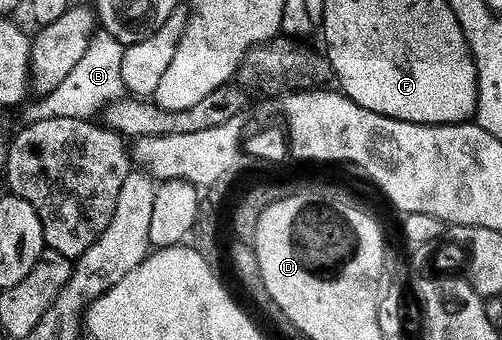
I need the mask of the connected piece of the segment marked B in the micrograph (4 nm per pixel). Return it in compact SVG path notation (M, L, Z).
M98 29L81 56L81 60L67 73L67 78L57 85L52 93L44 94L33 102L30 101L21 109L21 122L29 125L36 120L53 118L88 118L92 119L100 113L110 102L117 101L126 93L122 78L122 52L124 46L115 40L110 33Z

